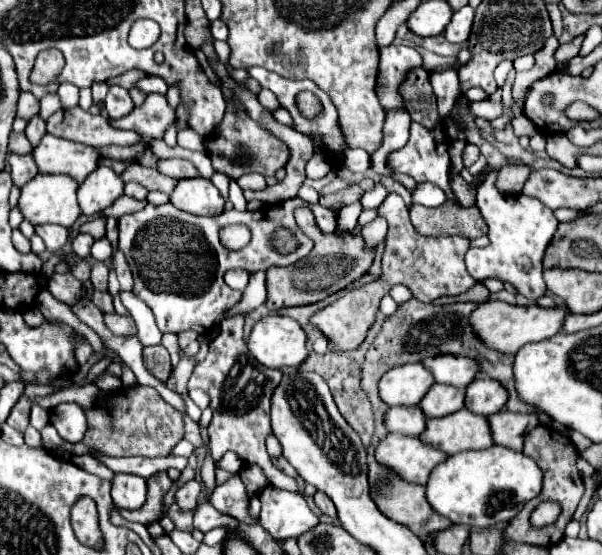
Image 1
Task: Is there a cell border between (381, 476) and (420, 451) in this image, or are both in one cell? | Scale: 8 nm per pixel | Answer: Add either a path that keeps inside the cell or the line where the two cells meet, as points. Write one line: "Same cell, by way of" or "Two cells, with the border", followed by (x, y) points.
Two cells, with the border (374, 460), (381, 462), (382, 464), (385, 464), (387, 467), (390, 467), (391, 469), (394, 469), (404, 480), (407, 480), (408, 482), (426, 485)

